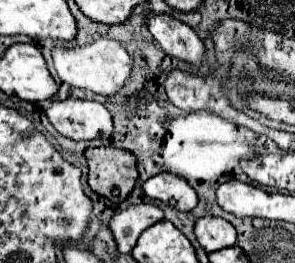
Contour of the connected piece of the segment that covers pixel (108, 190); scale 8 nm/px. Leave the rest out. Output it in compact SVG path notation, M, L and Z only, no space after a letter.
M90 147L84 155L88 163L88 185L92 191L112 203L122 203L138 179L134 155L116 147Z

